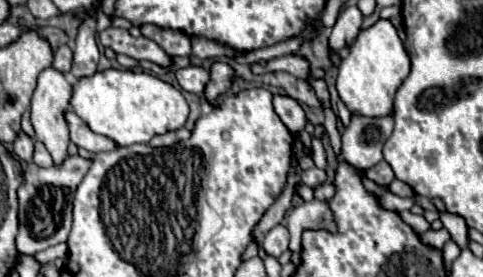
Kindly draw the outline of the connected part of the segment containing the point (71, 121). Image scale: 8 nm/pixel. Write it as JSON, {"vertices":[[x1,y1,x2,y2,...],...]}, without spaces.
{"vertices":[[73,111,65,113,69,131,71,131,71,141,77,147,87,149,89,153,99,153,99,151,115,151,119,145,113,143,113,139,105,139,105,135,97,135,89,129,89,125]]}

